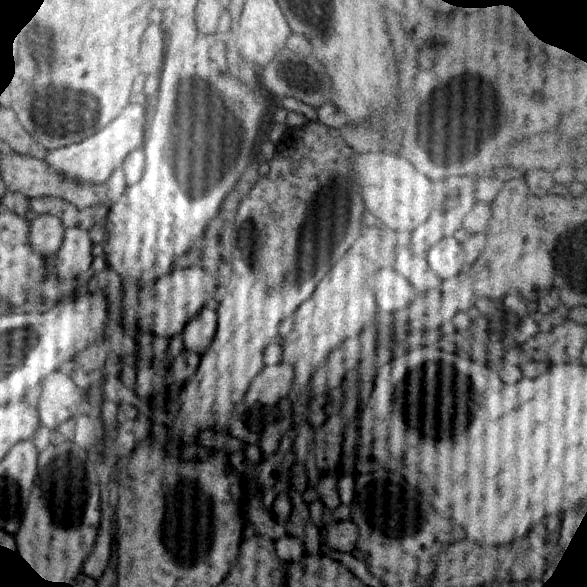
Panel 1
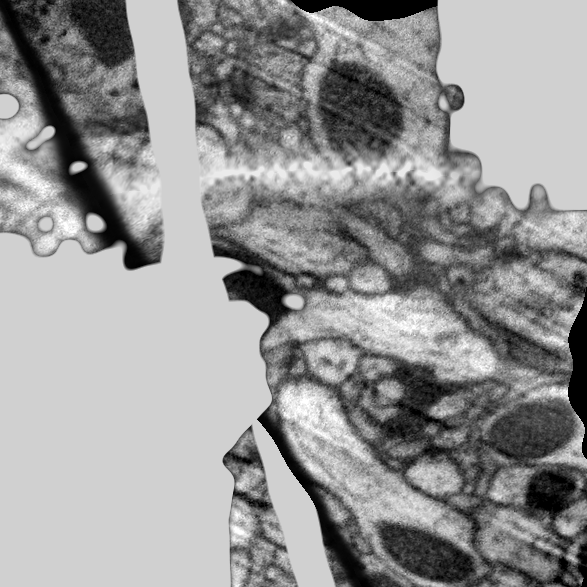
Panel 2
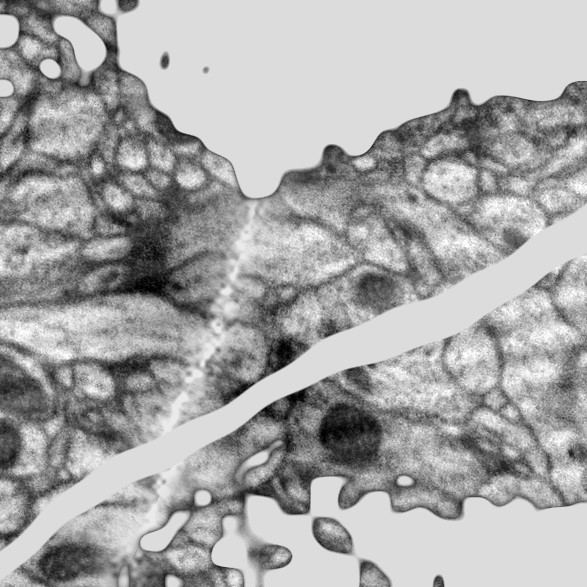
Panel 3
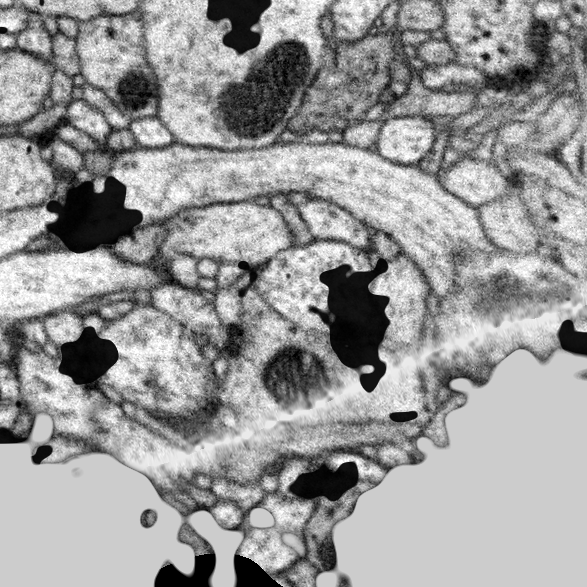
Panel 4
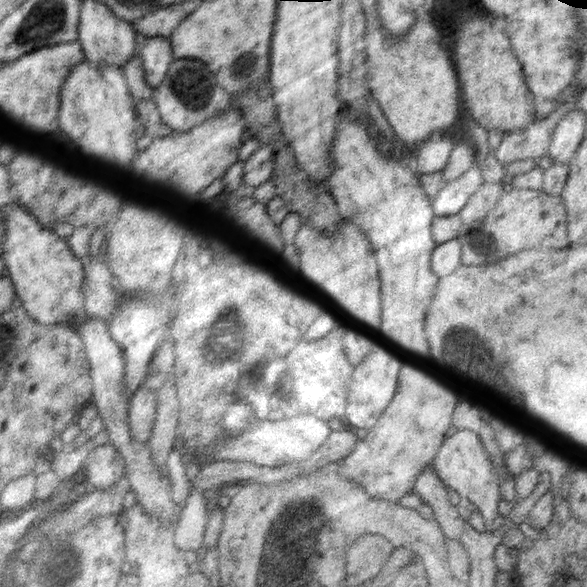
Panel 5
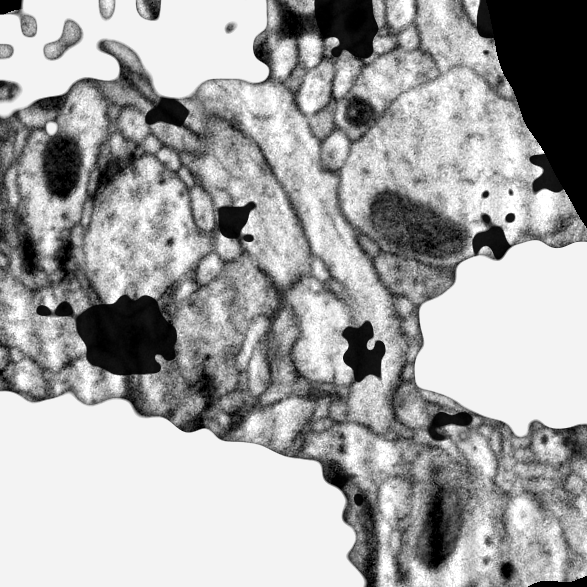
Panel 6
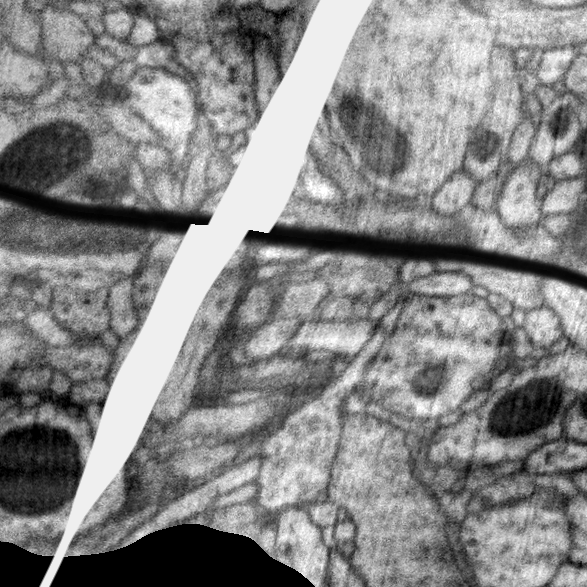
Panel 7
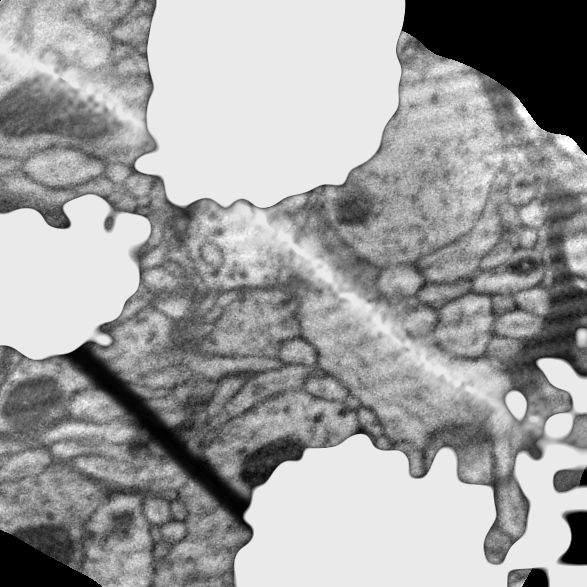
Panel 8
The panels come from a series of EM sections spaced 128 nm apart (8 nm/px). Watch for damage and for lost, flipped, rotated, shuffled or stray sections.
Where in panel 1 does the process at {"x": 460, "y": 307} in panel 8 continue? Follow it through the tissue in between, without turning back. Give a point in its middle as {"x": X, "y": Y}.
{"x": 343, "y": 536}

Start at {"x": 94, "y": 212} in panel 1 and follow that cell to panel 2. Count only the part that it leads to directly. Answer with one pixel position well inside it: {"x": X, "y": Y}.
{"x": 262, "y": 551}

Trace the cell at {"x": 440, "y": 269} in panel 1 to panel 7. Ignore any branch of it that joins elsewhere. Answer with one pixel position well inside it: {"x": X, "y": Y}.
{"x": 164, "y": 101}

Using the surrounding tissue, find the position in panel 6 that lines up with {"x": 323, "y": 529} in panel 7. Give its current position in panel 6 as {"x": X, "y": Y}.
{"x": 7, "y": 382}

